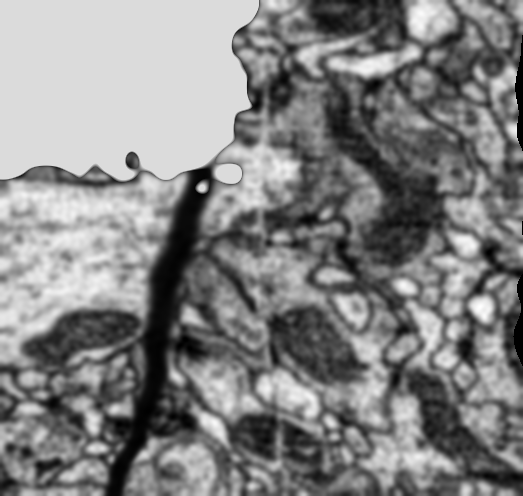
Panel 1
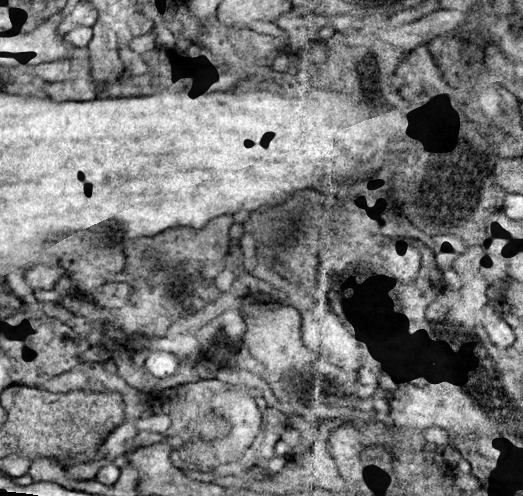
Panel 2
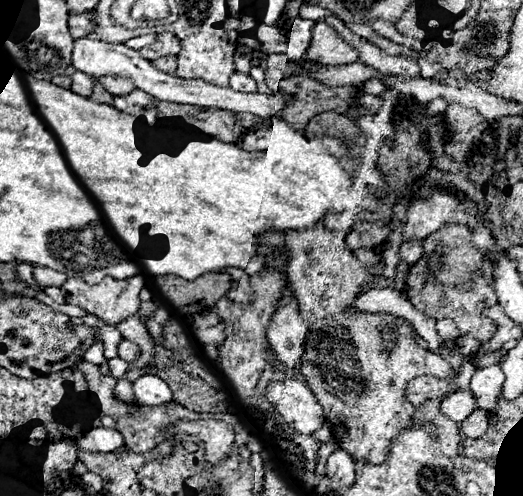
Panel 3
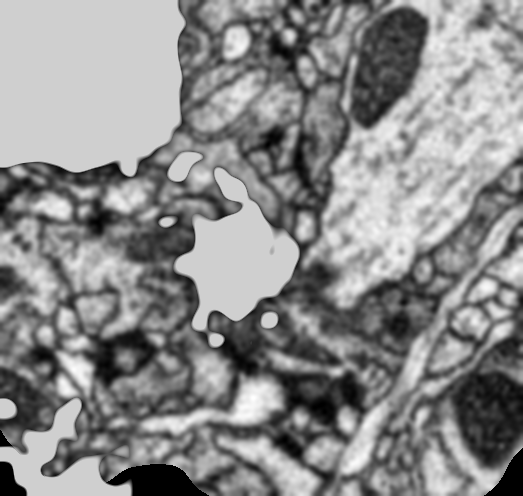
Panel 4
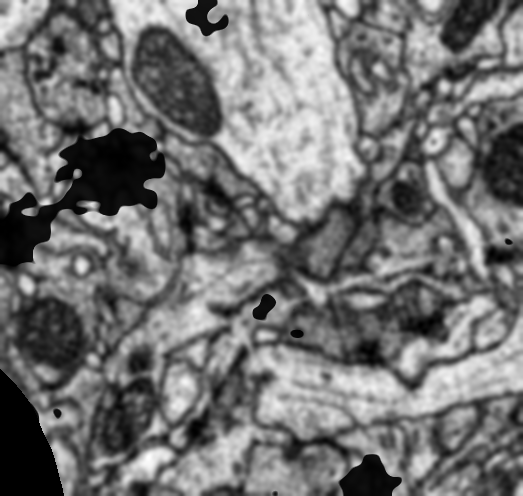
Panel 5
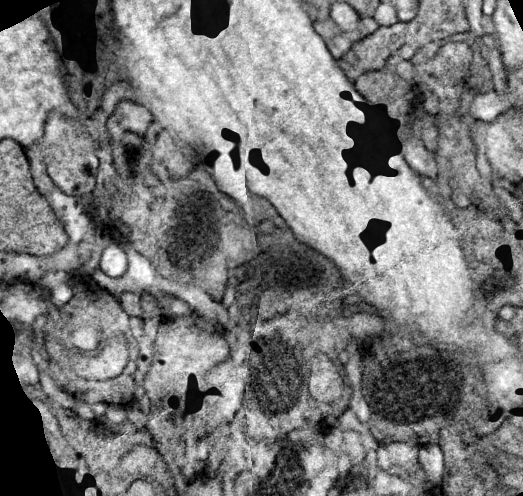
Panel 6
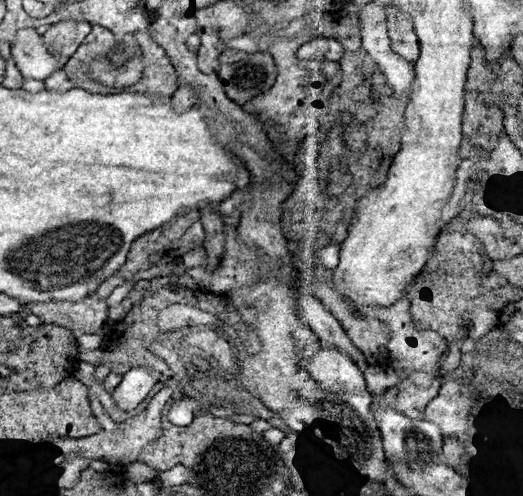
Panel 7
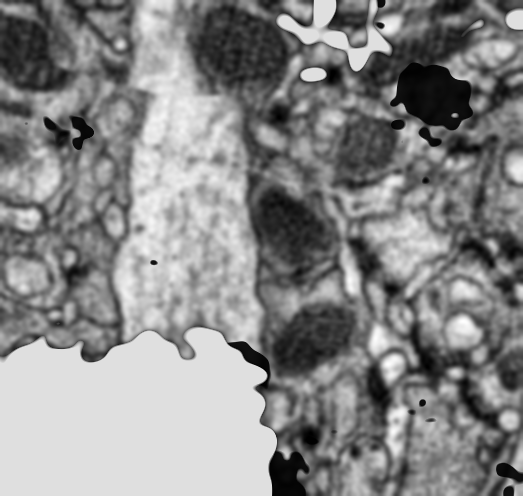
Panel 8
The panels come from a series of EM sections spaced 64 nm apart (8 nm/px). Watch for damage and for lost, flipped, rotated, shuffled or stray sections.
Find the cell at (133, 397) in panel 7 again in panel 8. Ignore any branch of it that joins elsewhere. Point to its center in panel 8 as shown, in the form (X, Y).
(392, 367)

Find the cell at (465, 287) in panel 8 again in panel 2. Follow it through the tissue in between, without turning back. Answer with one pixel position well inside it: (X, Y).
(238, 408)

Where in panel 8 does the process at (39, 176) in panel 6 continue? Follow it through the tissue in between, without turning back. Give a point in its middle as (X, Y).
(389, 490)

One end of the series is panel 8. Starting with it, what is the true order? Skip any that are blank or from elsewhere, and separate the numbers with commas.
8, 6, 2, 1, 3, 4, 5, 7

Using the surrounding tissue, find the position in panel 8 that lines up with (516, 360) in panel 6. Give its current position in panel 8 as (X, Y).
(143, 2)

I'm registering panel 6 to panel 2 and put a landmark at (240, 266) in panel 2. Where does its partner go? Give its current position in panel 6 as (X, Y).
(238, 280)

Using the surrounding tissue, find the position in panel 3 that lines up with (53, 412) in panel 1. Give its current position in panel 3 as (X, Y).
(65, 311)

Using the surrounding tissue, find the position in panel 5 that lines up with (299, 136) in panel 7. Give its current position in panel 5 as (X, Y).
(366, 266)

